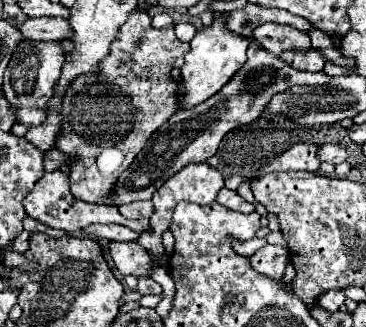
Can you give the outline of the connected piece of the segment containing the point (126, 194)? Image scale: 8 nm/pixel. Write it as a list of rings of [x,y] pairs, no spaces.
[[[256,41],[250,43],[248,47],[248,61],[244,67],[216,93],[212,95],[206,103],[200,103],[188,111],[176,111],[168,123],[164,123],[146,143],[146,147],[136,155],[132,167],[128,167],[118,183],[114,193],[110,195],[112,203],[132,203],[132,201],[142,201],[142,199],[152,199],[156,189],[170,179],[174,173],[184,169],[190,163],[200,163],[210,159],[222,137],[236,129],[238,125],[252,123],[254,119],[260,117],[264,111],[264,103],[268,103],[276,93],[286,91],[292,85],[324,85],[330,83],[332,77],[326,75],[324,71],[320,73],[302,73],[298,69],[288,67],[278,55],[272,55],[270,51],[264,51]]]

